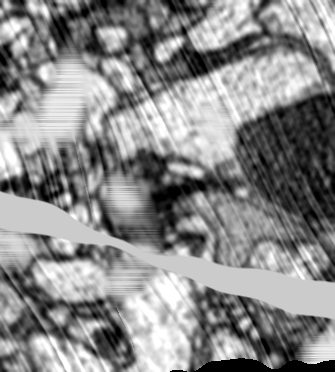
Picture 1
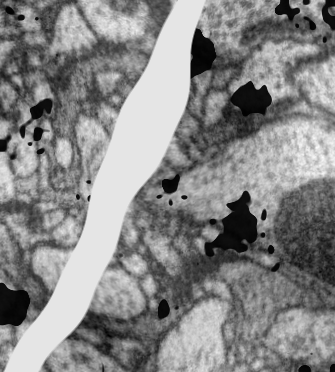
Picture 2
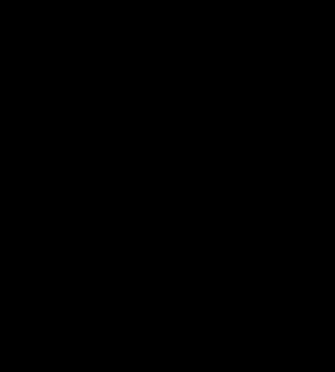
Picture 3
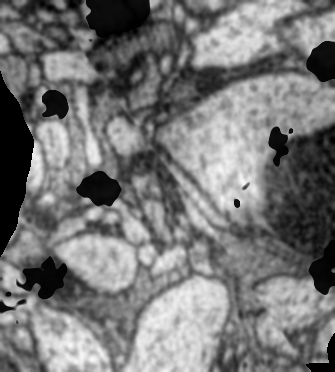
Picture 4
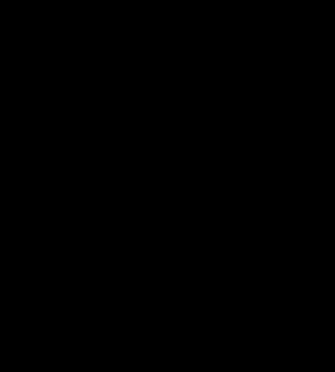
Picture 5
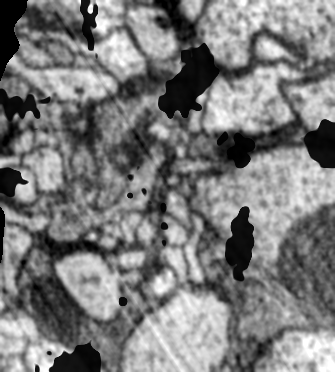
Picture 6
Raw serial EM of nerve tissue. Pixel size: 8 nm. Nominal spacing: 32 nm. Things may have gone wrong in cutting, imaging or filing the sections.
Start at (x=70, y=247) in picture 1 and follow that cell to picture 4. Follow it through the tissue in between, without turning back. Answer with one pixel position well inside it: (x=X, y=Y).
(x=111, y=220)

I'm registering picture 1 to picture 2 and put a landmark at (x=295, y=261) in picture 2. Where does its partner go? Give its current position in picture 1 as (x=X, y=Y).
(x=262, y=192)

